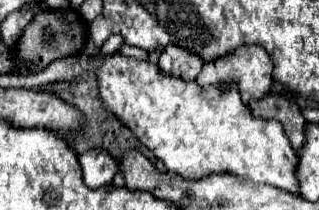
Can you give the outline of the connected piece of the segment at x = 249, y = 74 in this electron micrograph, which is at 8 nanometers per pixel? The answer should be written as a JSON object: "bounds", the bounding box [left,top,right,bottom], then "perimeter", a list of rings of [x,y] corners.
{"bounds":[197,44,273,102],"perimeter":[[[251,44],[251,46],[245,46],[245,48],[237,48],[213,62],[207,62],[205,68],[201,70],[201,74],[197,76],[197,84],[199,86],[209,86],[209,84],[217,84],[221,80],[235,80],[237,86],[239,86],[239,94],[243,98],[243,102],[249,102],[253,98],[263,98],[271,84],[273,84],[273,62],[269,58],[269,54],[265,52],[263,46],[257,46],[257,44]]]}

